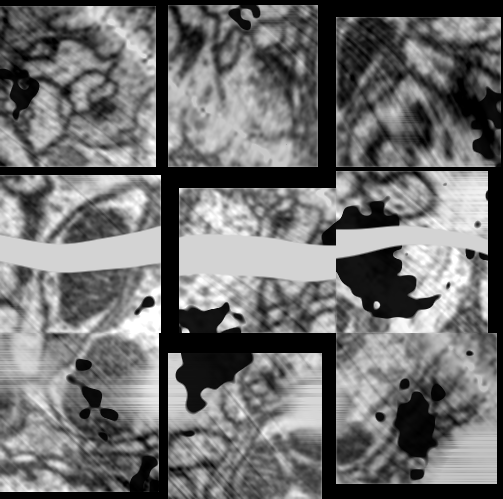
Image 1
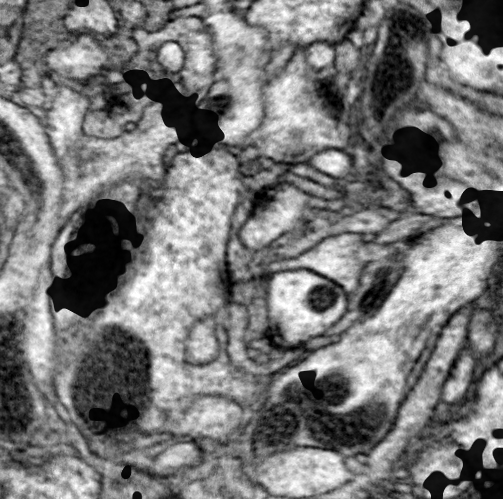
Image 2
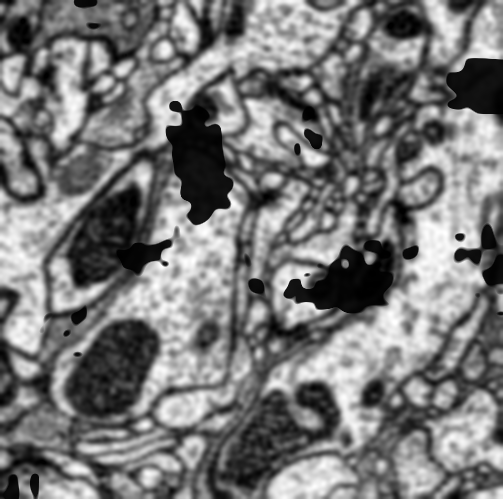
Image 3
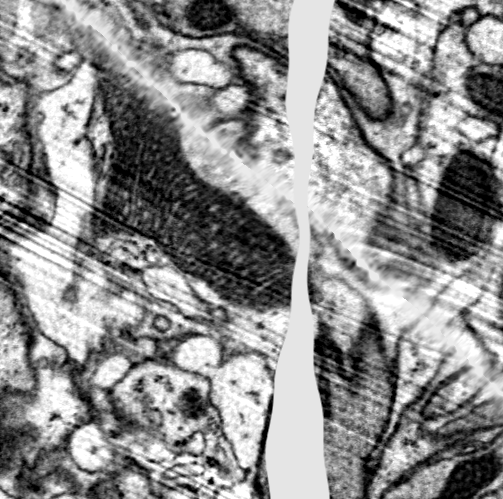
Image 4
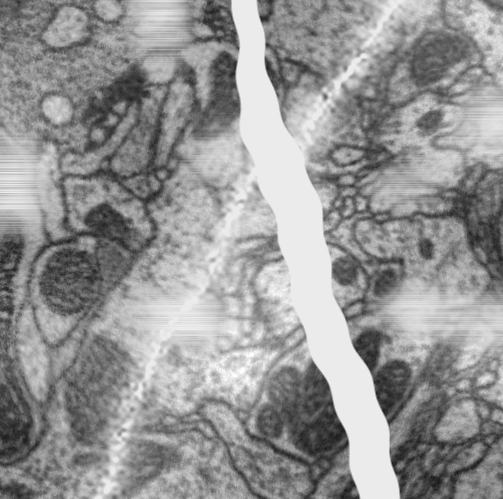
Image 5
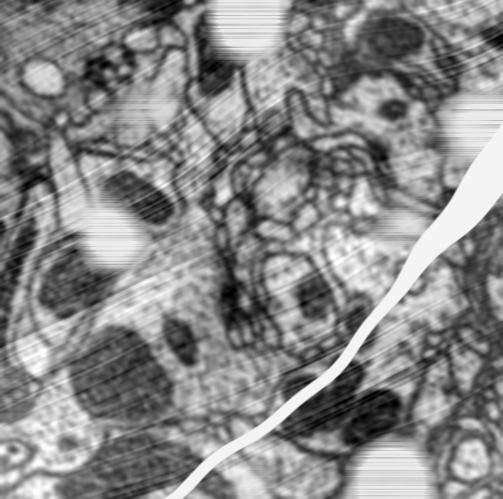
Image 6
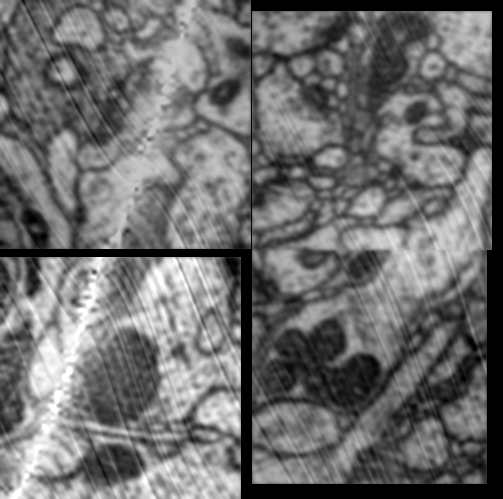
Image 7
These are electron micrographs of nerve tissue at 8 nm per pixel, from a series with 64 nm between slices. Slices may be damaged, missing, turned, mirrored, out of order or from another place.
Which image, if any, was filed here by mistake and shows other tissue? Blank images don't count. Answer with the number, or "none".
4

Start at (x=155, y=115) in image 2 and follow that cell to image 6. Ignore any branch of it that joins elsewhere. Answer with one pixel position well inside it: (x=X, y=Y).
(x=145, y=195)

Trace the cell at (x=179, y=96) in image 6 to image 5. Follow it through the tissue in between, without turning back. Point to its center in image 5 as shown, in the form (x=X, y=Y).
(x=178, y=109)

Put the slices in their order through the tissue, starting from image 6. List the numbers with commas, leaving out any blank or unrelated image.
6, 5, 7, 2, 1, 3

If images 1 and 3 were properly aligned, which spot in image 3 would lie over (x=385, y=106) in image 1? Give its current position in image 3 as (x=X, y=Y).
(x=403, y=121)

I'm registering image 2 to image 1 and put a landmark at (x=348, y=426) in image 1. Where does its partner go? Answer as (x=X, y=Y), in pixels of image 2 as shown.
(x=350, y=410)

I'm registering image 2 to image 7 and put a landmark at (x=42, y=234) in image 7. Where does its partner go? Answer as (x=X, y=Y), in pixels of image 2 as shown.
(x=38, y=192)

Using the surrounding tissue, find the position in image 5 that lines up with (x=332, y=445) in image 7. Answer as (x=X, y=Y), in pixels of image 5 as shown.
(x=307, y=497)

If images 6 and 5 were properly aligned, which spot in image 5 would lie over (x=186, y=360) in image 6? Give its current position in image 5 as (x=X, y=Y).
(x=176, y=369)

